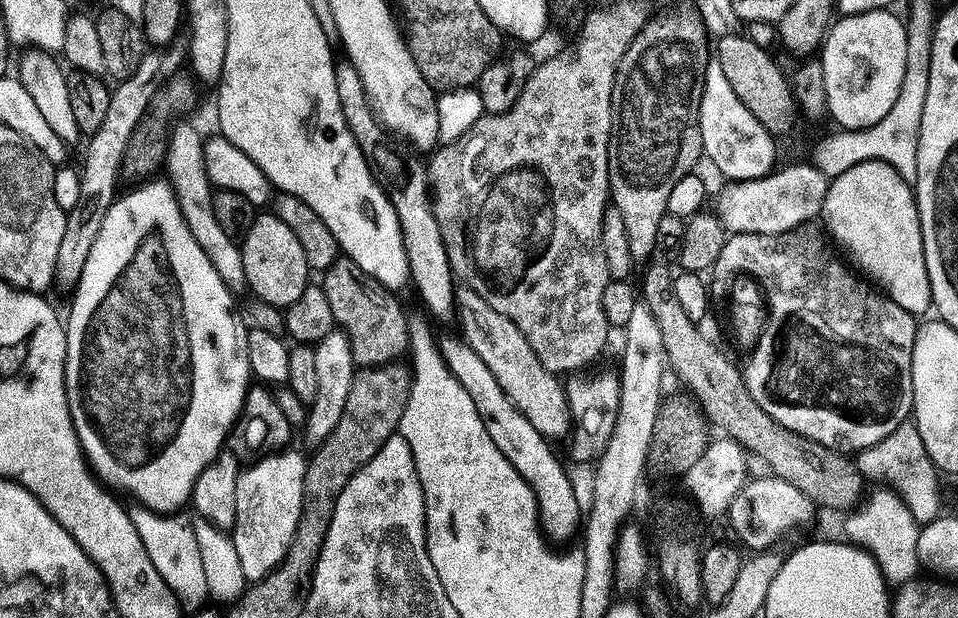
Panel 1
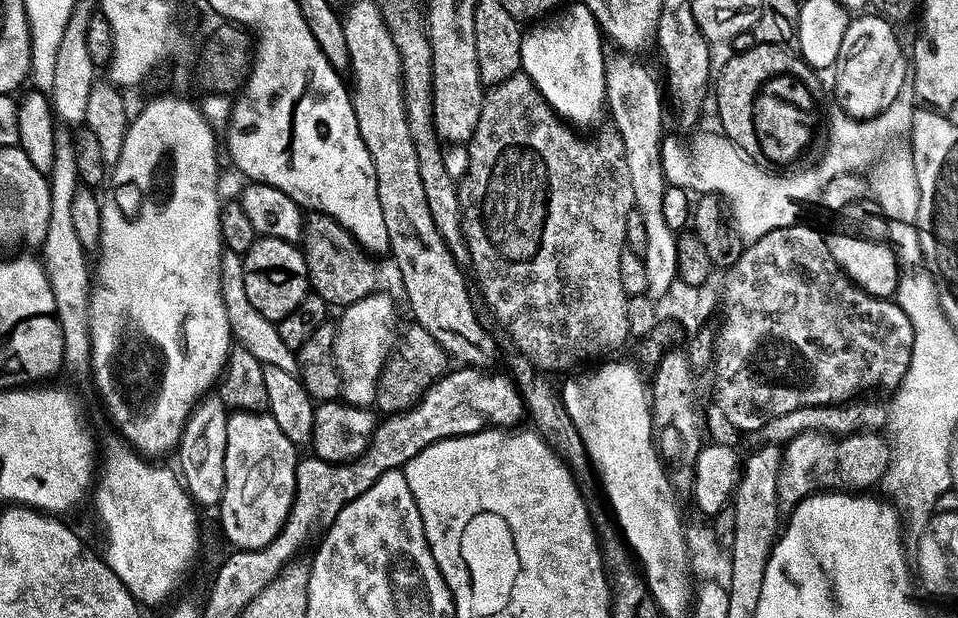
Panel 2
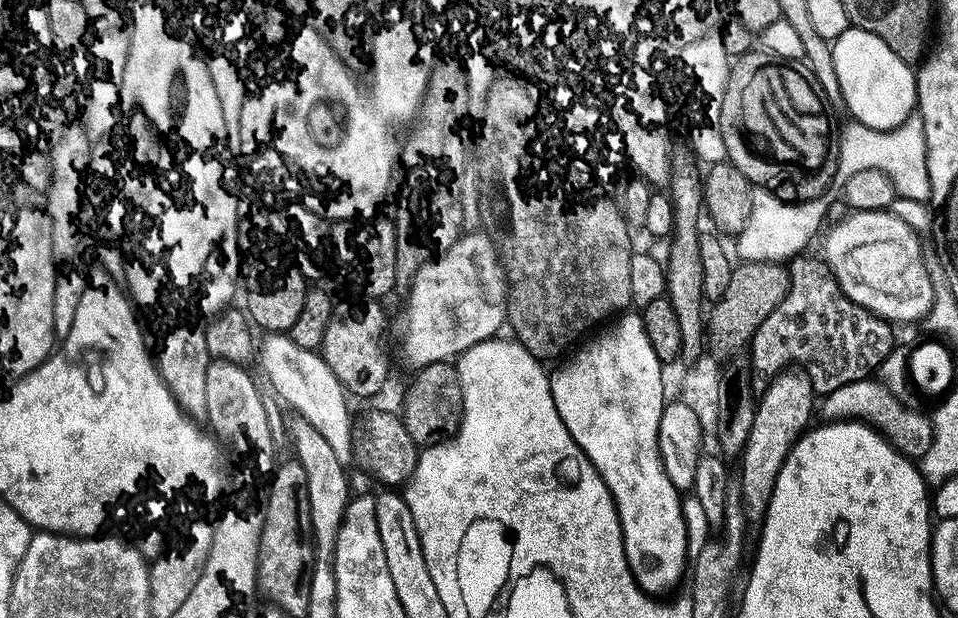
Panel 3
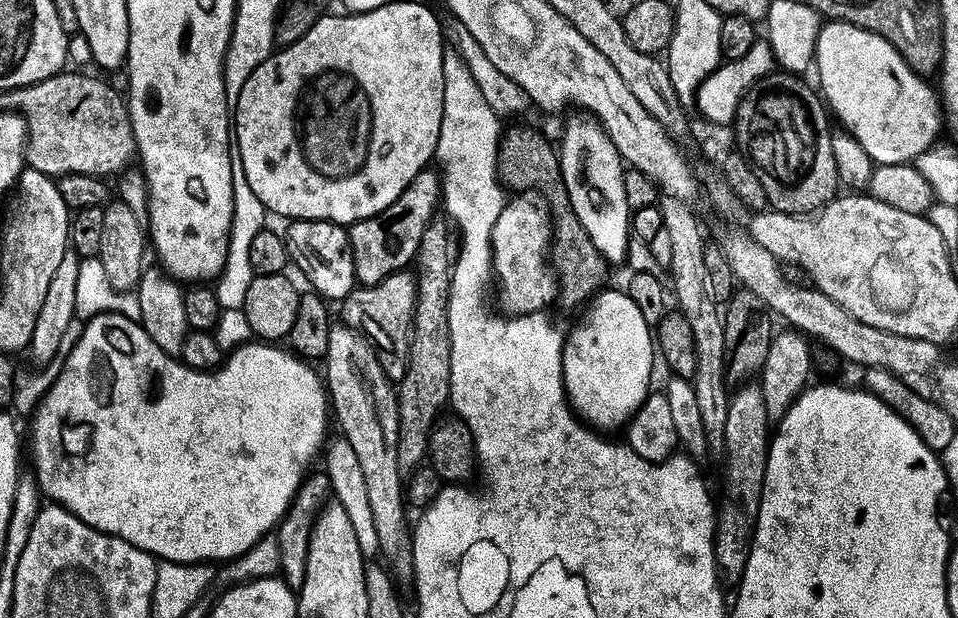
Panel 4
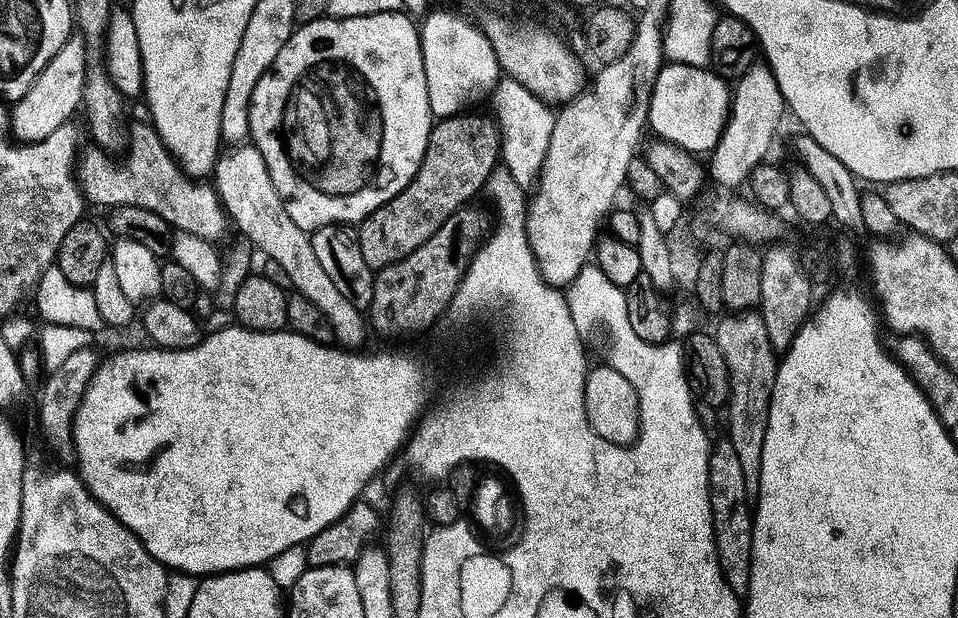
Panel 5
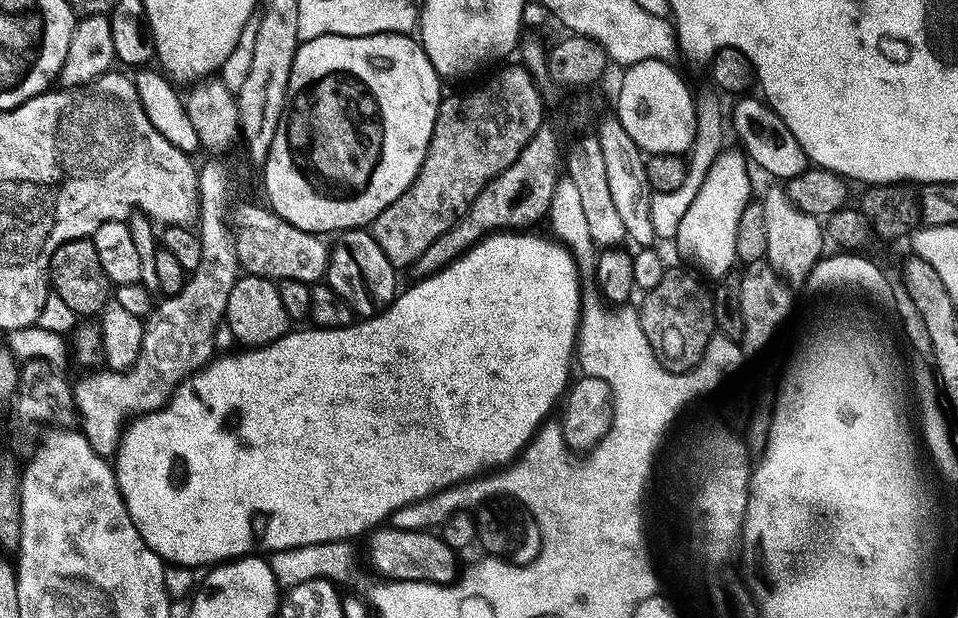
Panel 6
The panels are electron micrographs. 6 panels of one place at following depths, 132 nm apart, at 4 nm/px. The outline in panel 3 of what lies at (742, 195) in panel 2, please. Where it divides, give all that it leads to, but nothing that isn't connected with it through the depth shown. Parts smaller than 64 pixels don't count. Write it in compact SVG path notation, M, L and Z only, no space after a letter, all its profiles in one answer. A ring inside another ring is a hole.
M914 114L892 132L870 130L866 125L855 122L849 125L840 142L837 172L830 182L830 188L836 193L837 198L857 174L878 170L892 180L897 197L922 203L931 201L932 187L930 186L925 120L921 116ZM755 189L752 193L754 208L751 210L750 223L743 234L737 237L737 259L741 263L787 263L803 255L825 227L825 220L836 196L830 192L826 196L813 197L810 203L787 204L768 189Z

